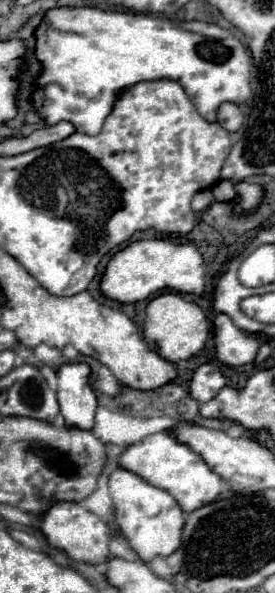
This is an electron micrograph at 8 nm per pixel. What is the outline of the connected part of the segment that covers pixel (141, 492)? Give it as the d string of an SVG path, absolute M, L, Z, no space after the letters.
M115 469L109 477L109 493L115 503L115 523L121 533L127 537L131 549L145 561L155 557L167 557L181 545L181 529L185 525L185 515L179 505L163 507L163 503L177 503L167 491L155 489L145 483L141 477L127 469Z

